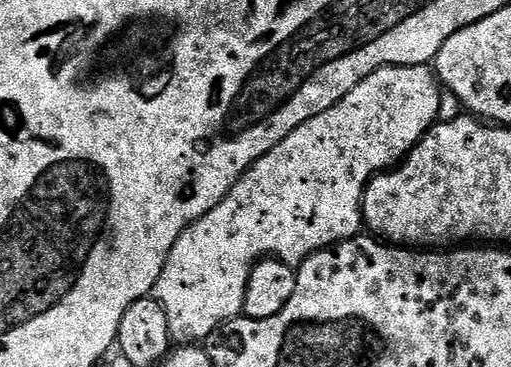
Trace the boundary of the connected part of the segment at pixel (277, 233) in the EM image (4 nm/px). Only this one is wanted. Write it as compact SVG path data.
M429 65L385 66L360 80L360 84L356 84L344 100L332 104L328 112L304 120L304 124L300 124L296 132L288 132L272 152L260 156L212 212L187 226L156 280L152 296L168 316L171 339L178 344L202 344L224 323L239 317L243 313L249 276L259 260L278 259L294 268L325 246L359 237L364 226L362 193L366 185L374 175L397 167L436 125L442 110L441 93L438 76Z

